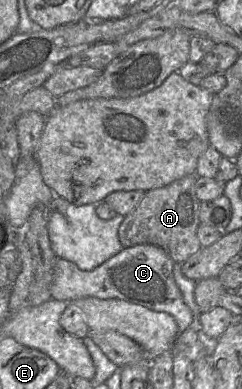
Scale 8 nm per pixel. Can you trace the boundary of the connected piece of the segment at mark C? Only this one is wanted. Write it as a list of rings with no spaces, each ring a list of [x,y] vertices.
[[[142,244],[123,248],[118,254],[91,271],[82,271],[71,261],[57,258],[51,298],[71,301],[85,297],[121,299],[157,312],[166,312],[176,321],[179,332],[196,326],[196,317],[185,304],[173,276],[175,262],[160,247]]]

